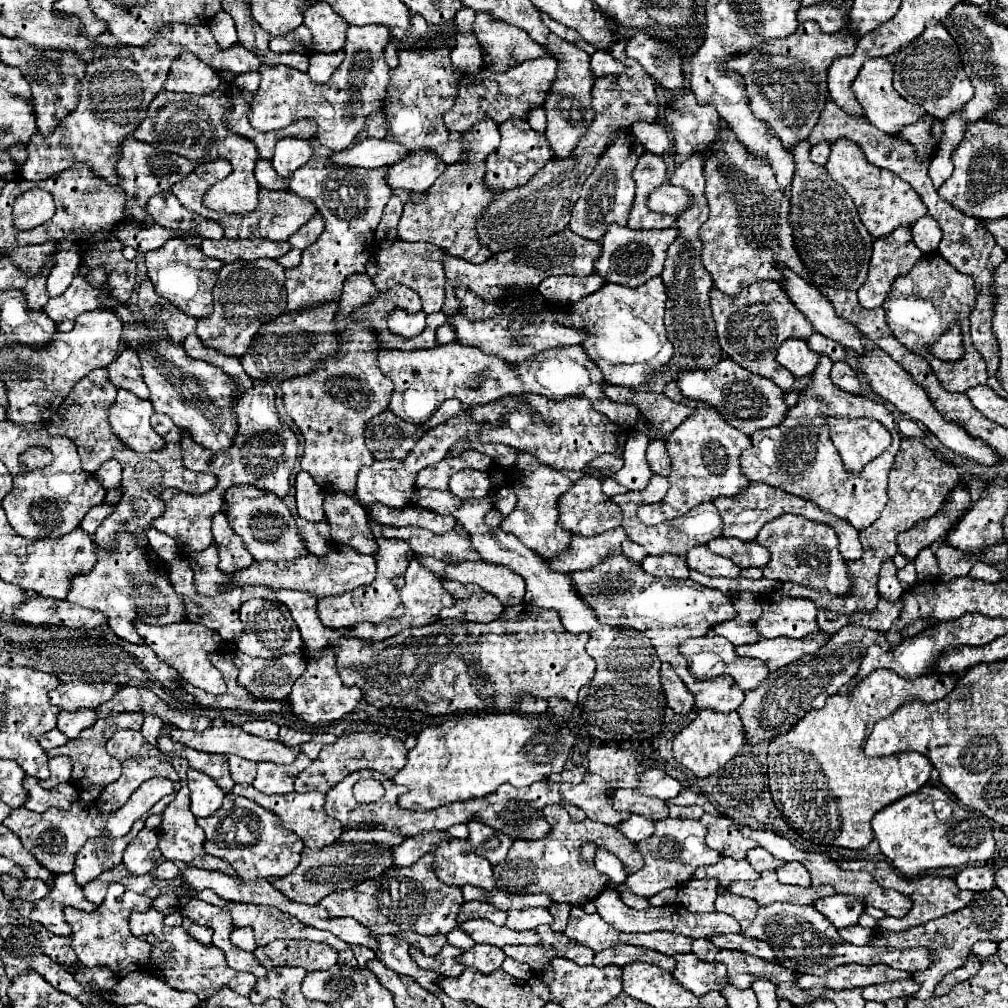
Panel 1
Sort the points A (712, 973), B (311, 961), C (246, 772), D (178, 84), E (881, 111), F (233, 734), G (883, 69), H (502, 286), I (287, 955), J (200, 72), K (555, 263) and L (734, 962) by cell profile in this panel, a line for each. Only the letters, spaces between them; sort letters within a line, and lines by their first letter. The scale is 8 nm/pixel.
A
B I
C
D J
E G
F
H K
L

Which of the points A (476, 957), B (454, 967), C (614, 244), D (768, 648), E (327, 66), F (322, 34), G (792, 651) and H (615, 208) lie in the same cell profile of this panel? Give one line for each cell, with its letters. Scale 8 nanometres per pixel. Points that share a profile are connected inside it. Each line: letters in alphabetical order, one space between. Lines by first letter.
A
B
C
D G
E
F
H

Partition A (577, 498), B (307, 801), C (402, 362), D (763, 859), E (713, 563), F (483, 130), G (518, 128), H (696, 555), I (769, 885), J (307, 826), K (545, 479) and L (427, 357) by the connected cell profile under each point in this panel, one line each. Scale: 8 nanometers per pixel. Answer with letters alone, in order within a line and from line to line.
A
B J
C L
D
E H
F
G
I
K

